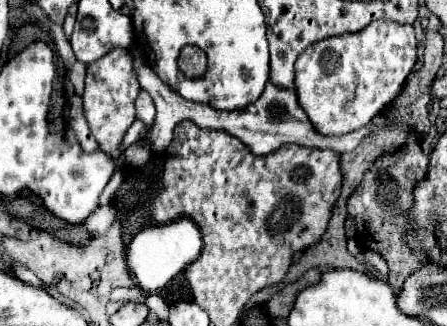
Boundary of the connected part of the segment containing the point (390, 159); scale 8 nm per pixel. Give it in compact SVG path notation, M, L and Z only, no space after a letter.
M409 130L407 142L403 146L399 146L397 150L387 152L381 158L377 158L373 162L371 170L367 170L363 182L347 198L347 212L355 220L357 232L361 236L361 238L357 238L359 246L365 250L375 250L387 260L389 284L393 288L399 288L409 274L413 274L415 270L419 270L421 266L425 266L429 262L425 254L409 252L401 242L403 230L405 230L403 214L411 206L411 190L415 188L415 182L419 178L423 178L423 174L427 172L427 162L429 162L429 158L421 150L419 136L415 134L415 130Z

